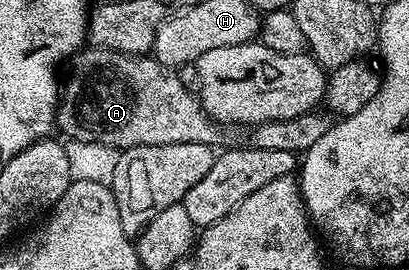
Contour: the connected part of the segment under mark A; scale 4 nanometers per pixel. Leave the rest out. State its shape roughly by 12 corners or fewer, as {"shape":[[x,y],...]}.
{"shape":[[98,45],[70,60],[55,121],[120,149],[204,143],[305,153],[313,110],[210,119],[178,70]]}

